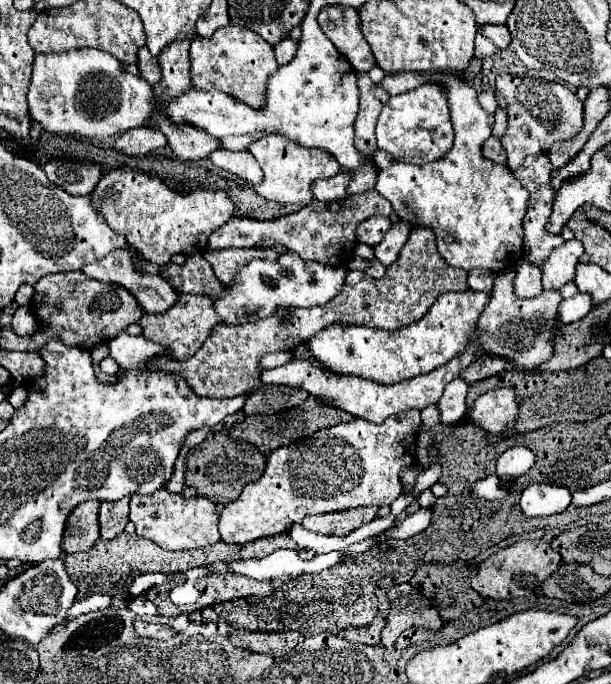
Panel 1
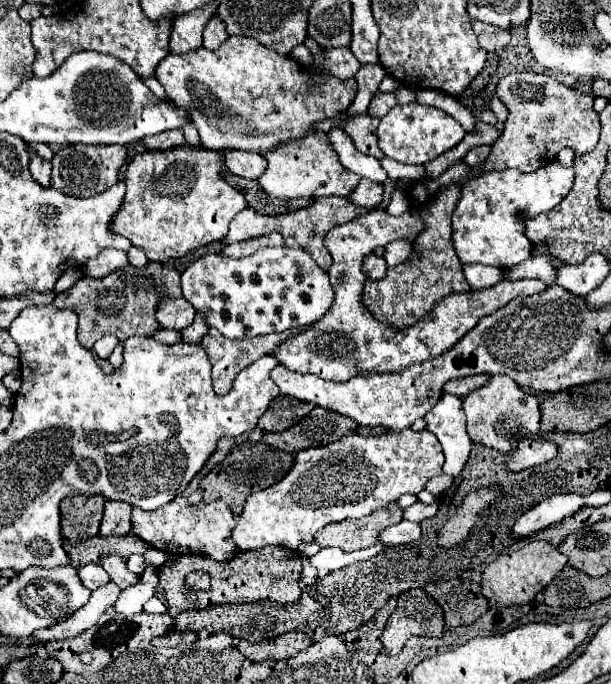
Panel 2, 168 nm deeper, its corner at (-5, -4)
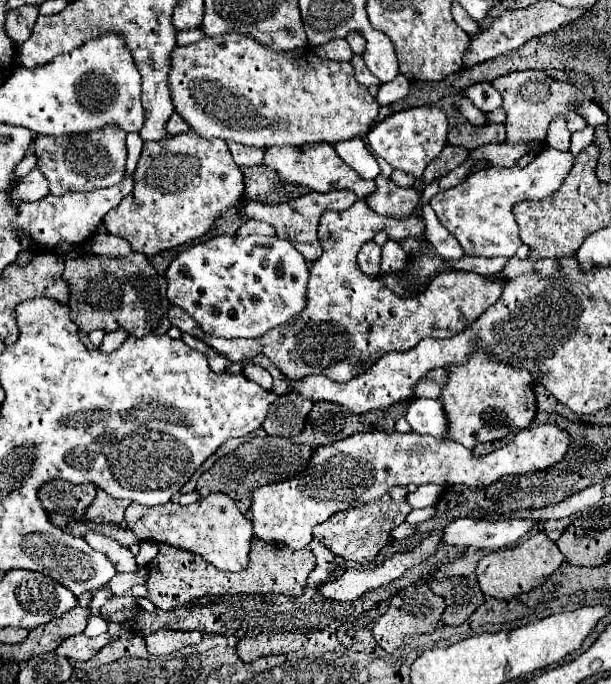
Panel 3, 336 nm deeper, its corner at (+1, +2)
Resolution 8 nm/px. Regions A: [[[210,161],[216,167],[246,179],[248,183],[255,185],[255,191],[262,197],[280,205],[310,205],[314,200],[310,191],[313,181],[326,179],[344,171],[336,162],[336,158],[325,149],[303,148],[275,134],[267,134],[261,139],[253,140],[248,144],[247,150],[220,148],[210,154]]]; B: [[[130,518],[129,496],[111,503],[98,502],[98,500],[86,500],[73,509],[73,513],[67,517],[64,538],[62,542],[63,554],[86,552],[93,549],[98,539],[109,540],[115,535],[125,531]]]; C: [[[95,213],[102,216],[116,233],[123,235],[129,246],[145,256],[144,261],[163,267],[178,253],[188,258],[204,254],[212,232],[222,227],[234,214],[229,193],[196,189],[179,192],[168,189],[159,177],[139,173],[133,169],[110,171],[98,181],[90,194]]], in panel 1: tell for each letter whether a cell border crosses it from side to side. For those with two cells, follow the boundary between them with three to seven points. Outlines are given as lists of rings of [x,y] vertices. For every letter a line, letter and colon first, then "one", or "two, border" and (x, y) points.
A: two, border (246, 150), (259, 164), (263, 173), (263, 178), (255, 185)
B: two, border (101, 502), (98, 507), (98, 529), (101, 537)
C: one

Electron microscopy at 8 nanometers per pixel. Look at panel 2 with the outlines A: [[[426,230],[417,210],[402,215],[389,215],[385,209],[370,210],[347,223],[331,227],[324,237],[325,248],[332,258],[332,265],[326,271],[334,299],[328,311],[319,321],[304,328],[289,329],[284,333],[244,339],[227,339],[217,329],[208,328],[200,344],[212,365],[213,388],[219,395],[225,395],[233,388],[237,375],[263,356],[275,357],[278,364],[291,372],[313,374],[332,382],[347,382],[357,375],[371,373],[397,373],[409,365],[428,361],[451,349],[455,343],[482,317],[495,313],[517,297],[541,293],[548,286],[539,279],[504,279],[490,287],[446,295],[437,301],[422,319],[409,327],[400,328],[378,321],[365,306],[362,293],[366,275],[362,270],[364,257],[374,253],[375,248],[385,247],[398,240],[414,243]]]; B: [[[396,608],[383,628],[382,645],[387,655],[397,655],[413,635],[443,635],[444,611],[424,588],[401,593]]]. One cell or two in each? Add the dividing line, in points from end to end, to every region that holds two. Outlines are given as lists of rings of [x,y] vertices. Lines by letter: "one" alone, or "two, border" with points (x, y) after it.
A: two, border (303, 330), (285, 338), (269, 353), (270, 355)
B: one

